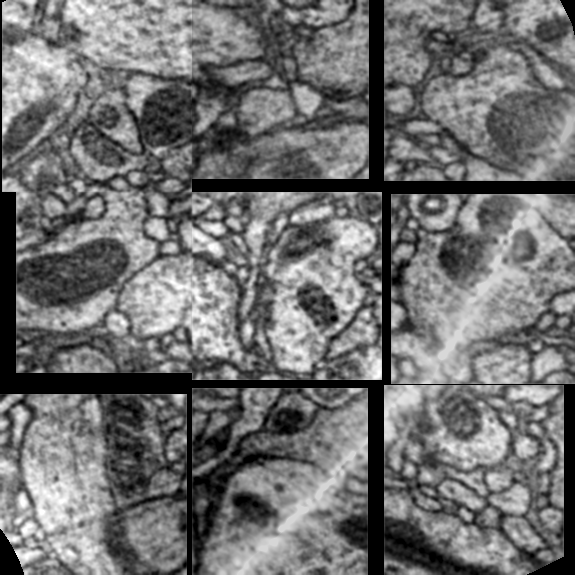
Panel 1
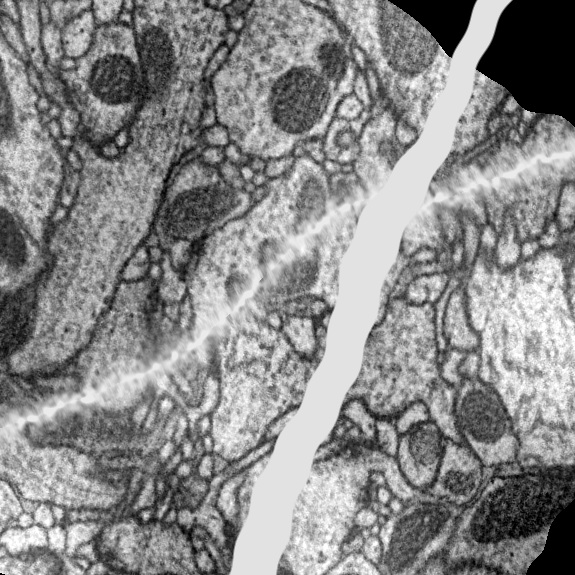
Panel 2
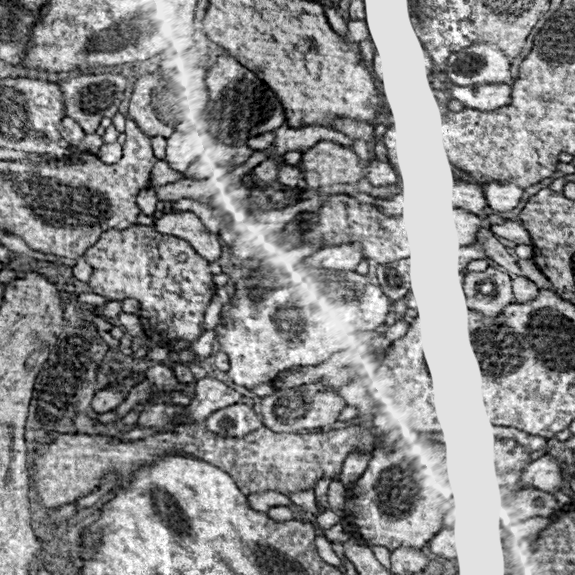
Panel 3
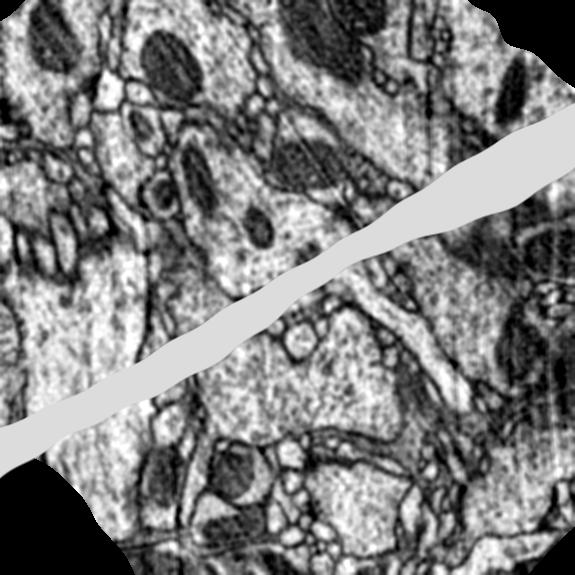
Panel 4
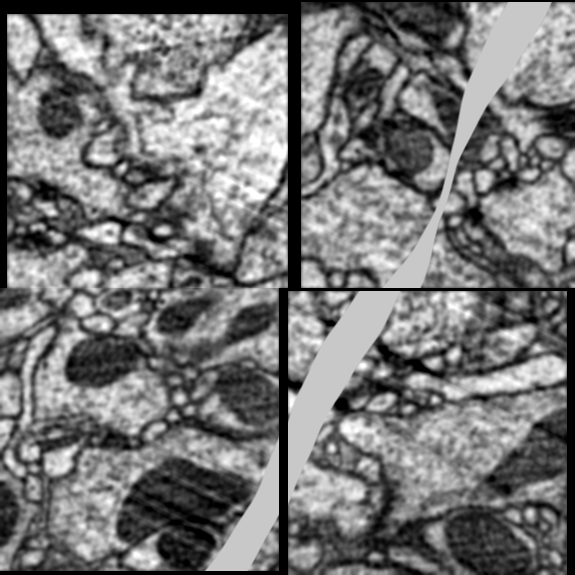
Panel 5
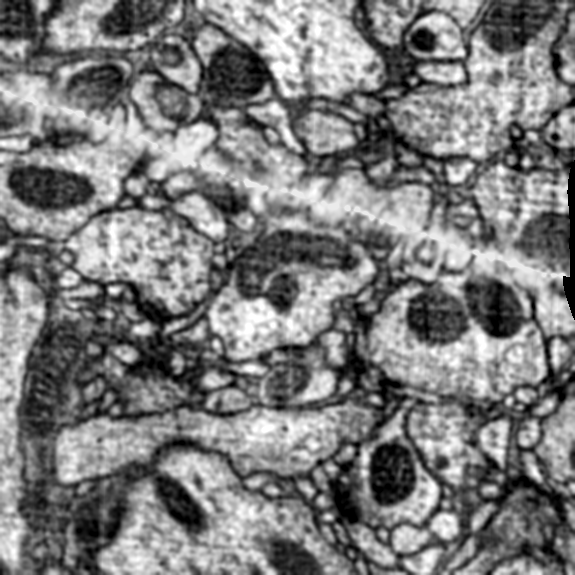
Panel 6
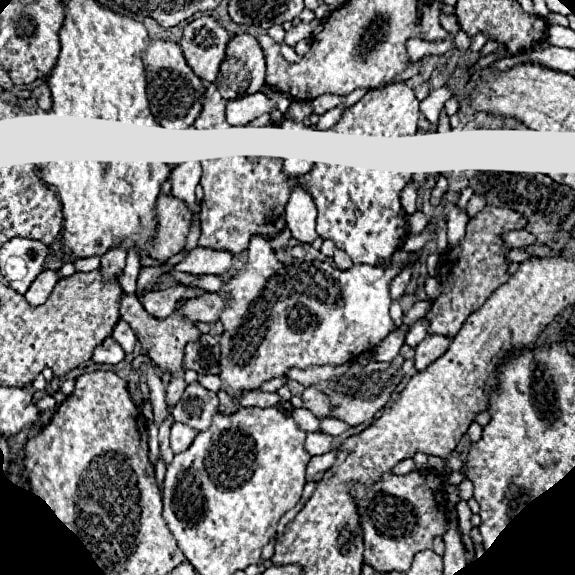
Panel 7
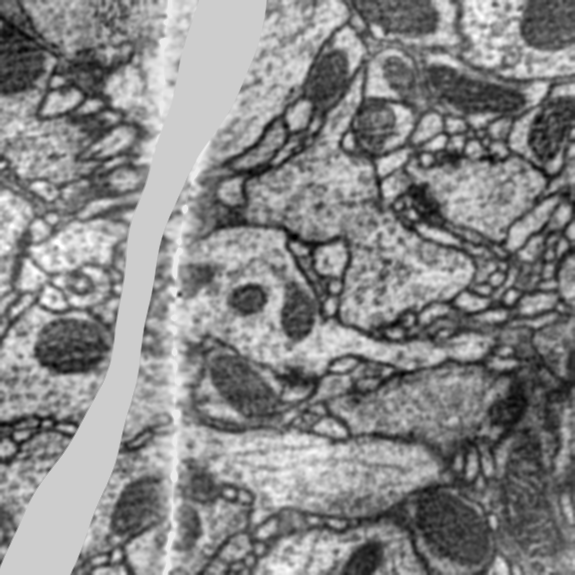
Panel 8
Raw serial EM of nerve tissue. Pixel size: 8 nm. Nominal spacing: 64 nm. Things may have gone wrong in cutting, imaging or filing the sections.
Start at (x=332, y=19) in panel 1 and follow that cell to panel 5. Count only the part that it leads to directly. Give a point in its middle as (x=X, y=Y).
(x=101, y=153)

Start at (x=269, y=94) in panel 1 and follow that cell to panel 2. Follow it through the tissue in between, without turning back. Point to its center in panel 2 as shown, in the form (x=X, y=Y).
(x=455, y=331)

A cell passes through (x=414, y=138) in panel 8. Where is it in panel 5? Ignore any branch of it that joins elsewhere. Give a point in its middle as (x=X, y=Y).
(x=491, y=148)

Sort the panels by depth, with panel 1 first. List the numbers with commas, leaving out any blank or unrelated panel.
1, 3, 6, 7, 2, 8, 4, 5

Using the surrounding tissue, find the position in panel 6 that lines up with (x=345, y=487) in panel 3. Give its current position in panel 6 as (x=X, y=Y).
(x=342, y=464)

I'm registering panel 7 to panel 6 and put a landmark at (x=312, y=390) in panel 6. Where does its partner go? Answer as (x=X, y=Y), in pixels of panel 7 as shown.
(x=368, y=404)

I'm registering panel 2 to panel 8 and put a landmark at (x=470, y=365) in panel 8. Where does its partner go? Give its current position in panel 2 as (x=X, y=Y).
(x=146, y=404)

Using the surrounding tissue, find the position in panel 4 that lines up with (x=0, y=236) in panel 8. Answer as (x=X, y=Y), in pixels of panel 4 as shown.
(x=62, y=106)

